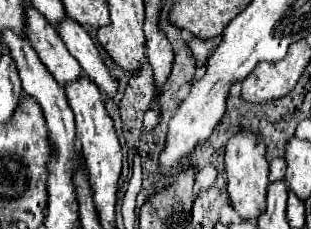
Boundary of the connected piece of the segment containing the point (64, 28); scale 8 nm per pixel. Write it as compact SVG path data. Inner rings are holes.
M66 17L58 27L56 27L58 35L62 37L62 41L66 43L68 51L78 59L84 75L94 81L100 91L112 99L118 91L118 81L112 77L110 69L106 67L102 55L98 53L92 37L70 17Z

